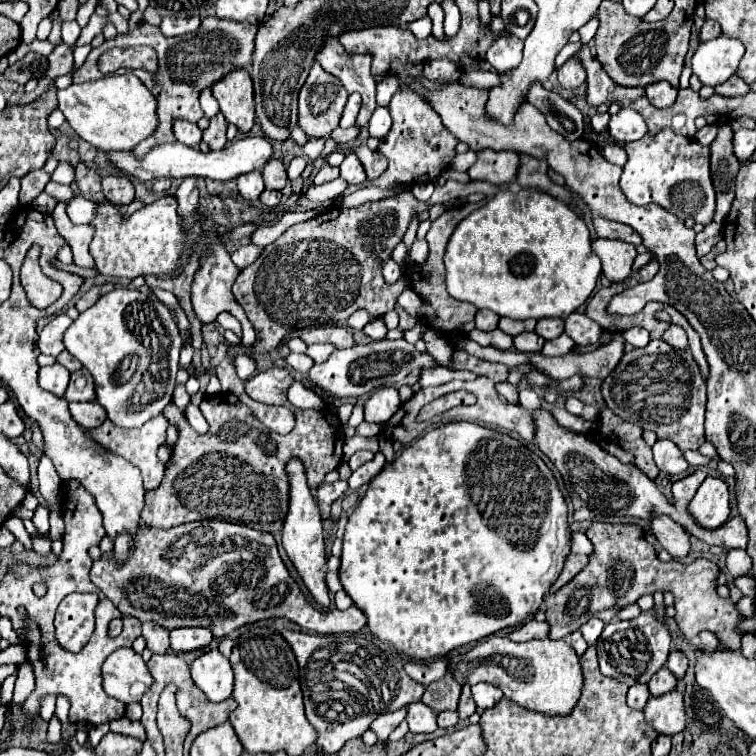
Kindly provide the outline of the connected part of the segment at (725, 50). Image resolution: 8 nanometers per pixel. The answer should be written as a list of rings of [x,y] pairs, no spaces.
[[[723,34],[701,42],[693,54],[693,74],[697,74],[703,84],[717,86],[737,70],[743,52],[745,48],[737,38]]]

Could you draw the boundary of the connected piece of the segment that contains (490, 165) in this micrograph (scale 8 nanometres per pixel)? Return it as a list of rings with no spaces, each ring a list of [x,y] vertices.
[[[479,150],[475,164],[467,170],[471,180],[487,180],[491,184],[511,184],[519,168],[519,156],[511,150]]]

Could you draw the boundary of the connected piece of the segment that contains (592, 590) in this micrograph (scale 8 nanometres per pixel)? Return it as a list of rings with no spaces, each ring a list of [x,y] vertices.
[[[595,522],[585,534],[593,544],[589,564],[555,594],[545,596],[549,638],[565,638],[567,634],[579,630],[591,616],[609,622],[621,608],[635,604],[643,594],[669,590],[675,596],[675,622],[687,638],[709,630],[719,638],[719,644],[723,648],[741,648],[743,632],[739,632],[739,622],[743,620],[743,616],[737,610],[735,602],[717,594],[717,564],[705,558],[699,558],[687,566],[677,560],[661,562],[653,546],[645,540],[643,530],[633,524]]]

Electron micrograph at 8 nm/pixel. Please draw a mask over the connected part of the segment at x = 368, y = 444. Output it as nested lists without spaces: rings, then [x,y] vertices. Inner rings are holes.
[[[353,436],[345,442],[343,446],[343,462],[347,462],[357,450],[371,450],[371,452],[377,452],[379,450],[379,444],[377,444],[377,438],[363,438],[363,436]]]

